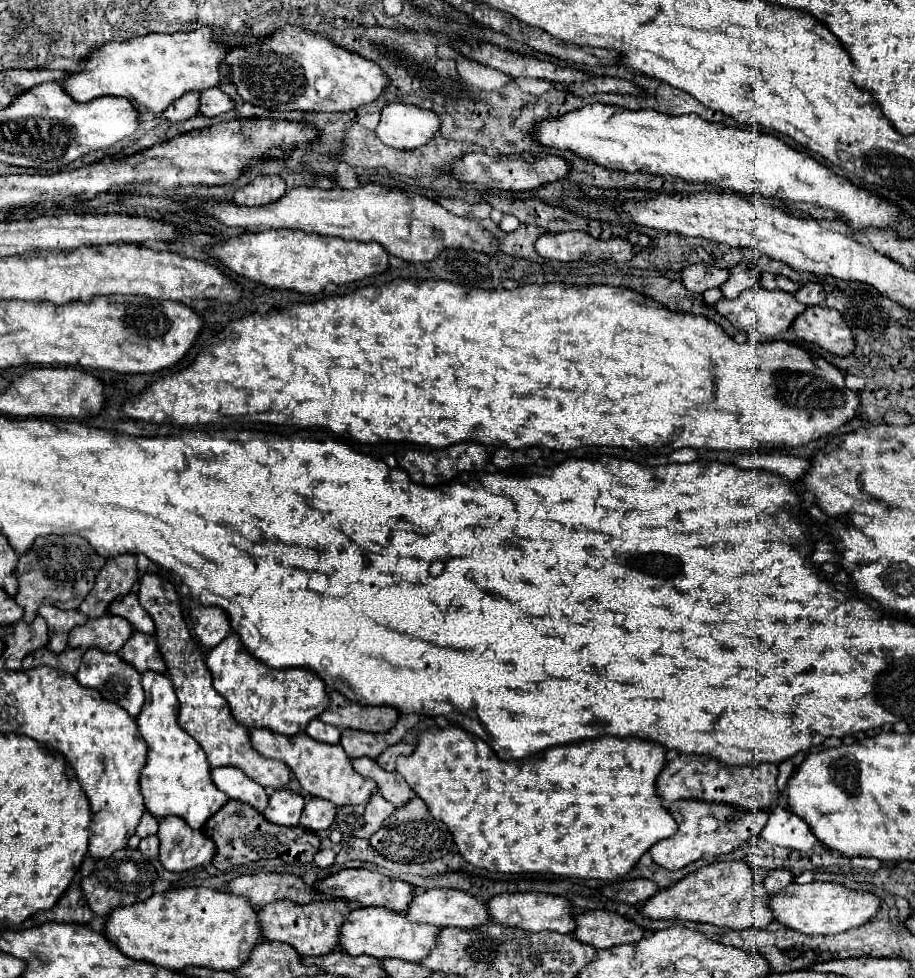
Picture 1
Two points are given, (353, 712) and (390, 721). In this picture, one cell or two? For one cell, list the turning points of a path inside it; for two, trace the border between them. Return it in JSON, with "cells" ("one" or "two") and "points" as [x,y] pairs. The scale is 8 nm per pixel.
{"cells":"one","points":[[372,714]]}

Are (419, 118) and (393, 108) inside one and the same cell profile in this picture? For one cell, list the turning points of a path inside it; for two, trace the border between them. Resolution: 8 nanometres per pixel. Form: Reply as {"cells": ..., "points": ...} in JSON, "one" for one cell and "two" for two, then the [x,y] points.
{"cells":"one","points":[[406,119]]}

